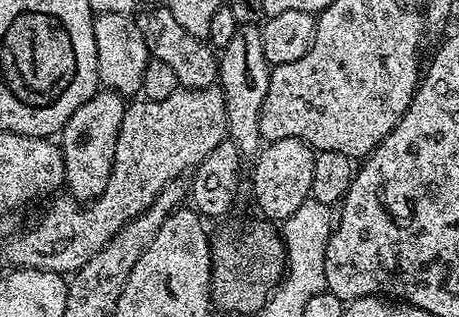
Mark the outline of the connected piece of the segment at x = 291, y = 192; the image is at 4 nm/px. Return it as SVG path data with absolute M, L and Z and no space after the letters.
M281 138L270 141L254 157L255 169L251 172L251 192L262 215L272 222L282 222L309 199L313 186L313 162L316 149L297 138Z

